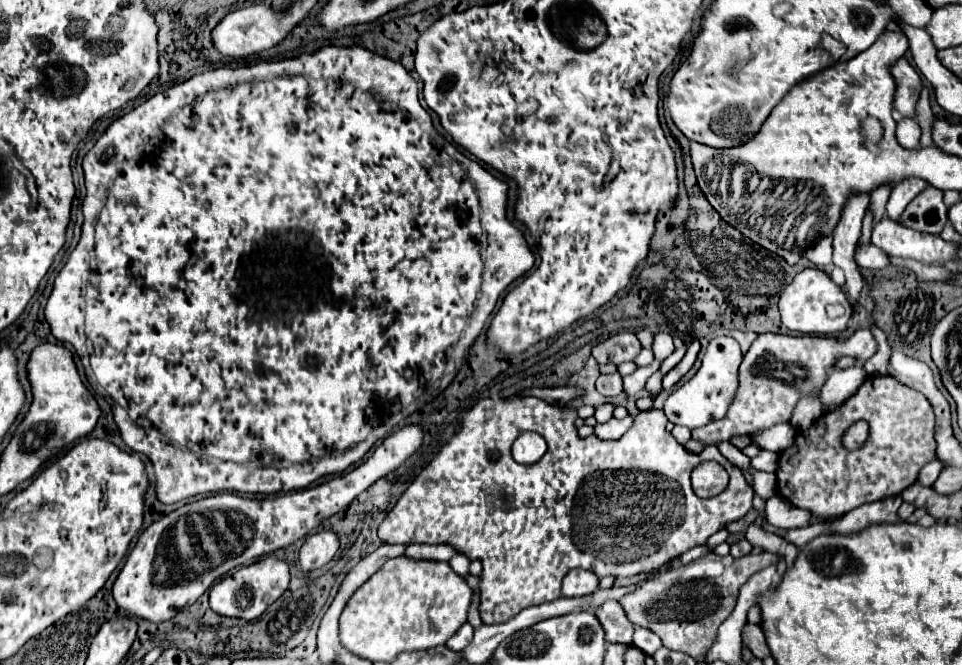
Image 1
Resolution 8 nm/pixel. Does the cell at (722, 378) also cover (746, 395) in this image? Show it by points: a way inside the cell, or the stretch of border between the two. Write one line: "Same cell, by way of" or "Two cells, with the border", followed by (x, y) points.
Two cells, with the border (691, 432), (695, 428), (705, 426), (705, 424), (710, 424), (725, 417), (729, 404), (733, 401), (737, 391), (738, 371), (744, 355)

